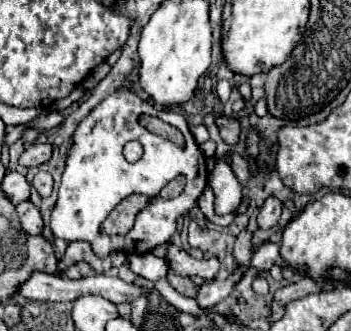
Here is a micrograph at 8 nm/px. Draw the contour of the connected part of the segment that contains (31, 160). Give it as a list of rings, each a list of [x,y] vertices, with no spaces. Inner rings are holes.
[[[35,142],[35,144],[25,148],[25,152],[19,158],[19,164],[27,166],[27,168],[29,166],[41,166],[41,164],[45,164],[51,158],[51,150],[53,150],[51,144],[39,144],[39,142]]]

